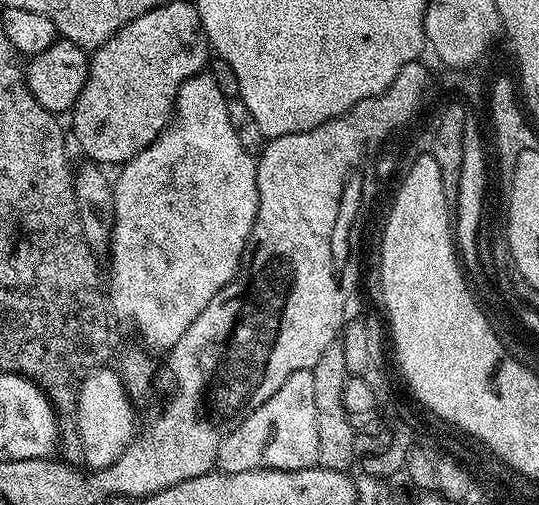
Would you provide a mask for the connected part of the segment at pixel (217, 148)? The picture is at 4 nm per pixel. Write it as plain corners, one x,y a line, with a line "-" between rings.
210,71
198,72
193,78
186,80
175,95
175,110
171,118
171,123
163,129
163,133
158,136
152,144
141,154
137,154
129,163
122,165
118,169
119,177
116,175
113,180
115,190
115,225
111,235
111,284
109,280
109,308
119,320
124,320
127,324
132,324
139,331
139,336
144,340
142,343
148,349
163,348
170,350
175,343
193,326
197,314
209,306
213,294
217,294
223,287
231,283
231,279
238,272
240,264
243,262
243,251
247,245
247,240
253,230
253,222
257,218
259,209
259,195
257,194
257,174
255,166
256,157
241,146
241,141
237,139
237,133
233,131
233,126
229,126
229,114
227,113
228,97
217,90
217,82
213,79

